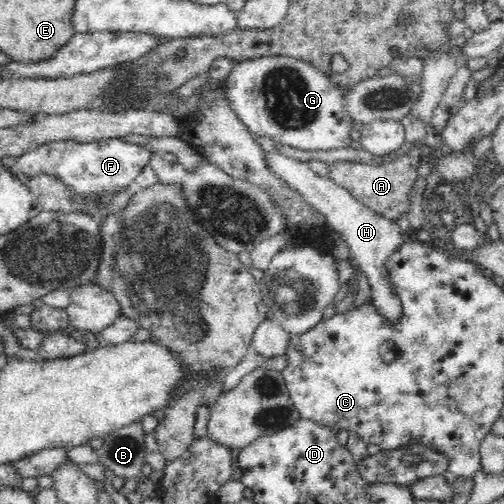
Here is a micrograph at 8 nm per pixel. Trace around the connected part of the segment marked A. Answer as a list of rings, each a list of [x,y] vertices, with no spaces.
[[[410,148],[410,156],[404,154],[398,157],[396,162],[388,164],[367,164],[358,161],[338,161],[328,165],[327,176],[334,180],[342,188],[346,188],[352,197],[359,200],[362,204],[377,212],[380,216],[385,216],[388,220],[396,222],[402,216],[410,212],[412,204],[412,192],[416,192],[416,182],[420,180],[418,168],[420,162],[414,160],[416,148]]]

